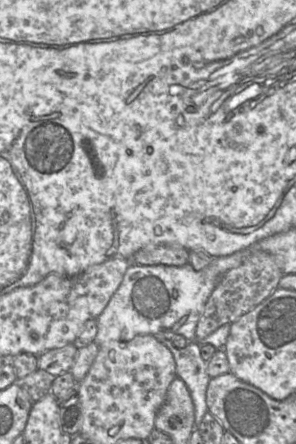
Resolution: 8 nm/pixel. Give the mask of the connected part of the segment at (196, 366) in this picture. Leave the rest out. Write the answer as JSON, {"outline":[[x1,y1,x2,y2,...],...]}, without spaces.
{"outline":[[157,338,171,352,175,365,176,377,186,384,194,405,195,428,202,421,208,408,206,391,211,377,207,373,207,363,201,358,200,344,190,341,184,348,176,348,165,338]]}

